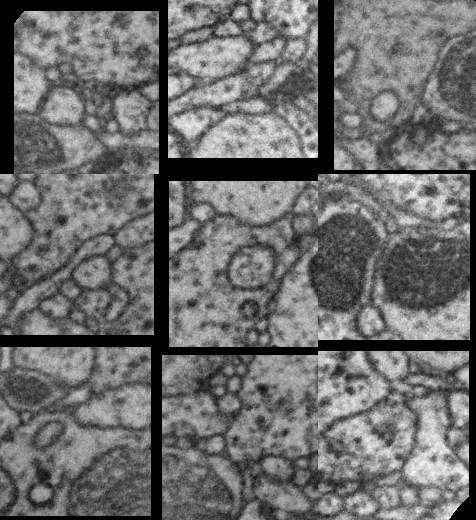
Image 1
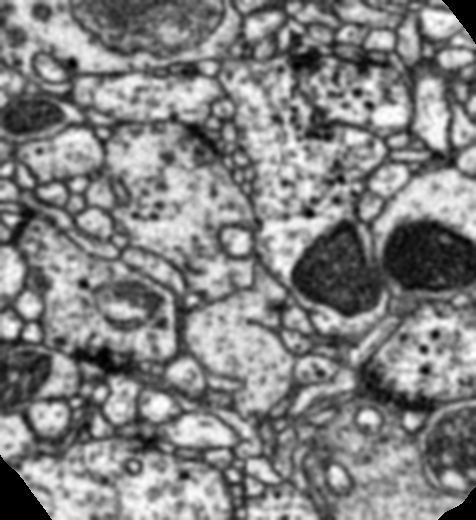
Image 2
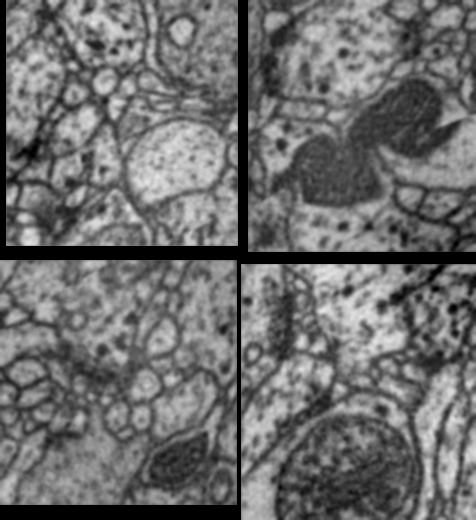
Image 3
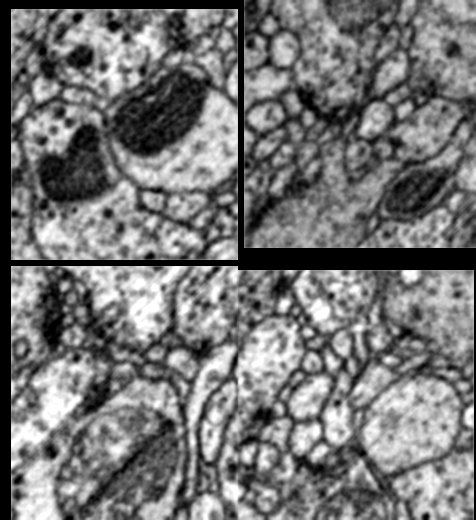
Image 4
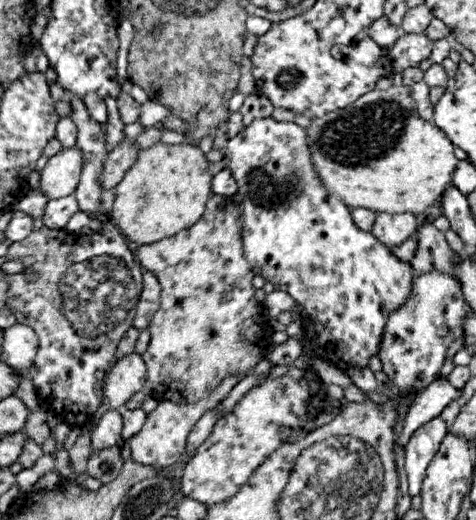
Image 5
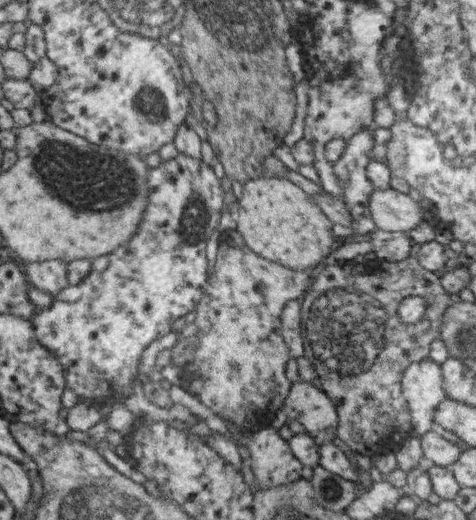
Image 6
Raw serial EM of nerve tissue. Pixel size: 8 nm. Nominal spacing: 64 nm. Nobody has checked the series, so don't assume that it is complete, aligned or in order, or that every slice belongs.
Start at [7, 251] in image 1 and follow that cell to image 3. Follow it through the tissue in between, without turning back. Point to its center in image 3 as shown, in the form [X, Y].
[29, 340]

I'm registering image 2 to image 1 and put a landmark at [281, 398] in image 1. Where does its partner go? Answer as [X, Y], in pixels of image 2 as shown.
[274, 112]

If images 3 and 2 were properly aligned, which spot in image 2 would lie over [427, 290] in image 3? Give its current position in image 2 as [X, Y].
[337, 120]

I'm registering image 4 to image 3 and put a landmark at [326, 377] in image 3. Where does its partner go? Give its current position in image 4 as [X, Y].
[102, 370]

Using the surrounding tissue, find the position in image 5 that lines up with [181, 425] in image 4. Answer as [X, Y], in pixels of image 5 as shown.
[388, 456]

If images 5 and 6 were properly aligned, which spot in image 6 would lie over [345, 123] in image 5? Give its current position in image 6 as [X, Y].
[97, 166]

